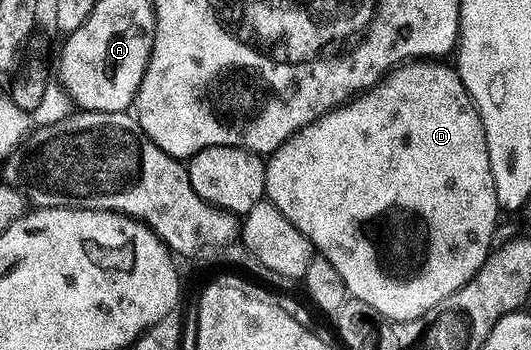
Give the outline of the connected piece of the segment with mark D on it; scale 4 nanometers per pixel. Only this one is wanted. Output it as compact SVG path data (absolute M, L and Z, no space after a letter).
M443 62L404 63L389 72L375 87L368 88L344 106L307 124L278 150L270 153L266 166L266 199L277 206L277 210L281 210L281 214L285 214L285 218L289 218L289 222L293 222L293 226L305 234L305 238L309 238L315 252L326 258L337 274L341 274L341 282L345 282L348 297L365 302L365 306L373 306L373 310L386 320L412 320L433 310L433 306L472 280L493 251L491 239L495 236L495 223L501 217L501 209L497 202L497 186L493 186L485 130L479 111L465 90L458 71L454 67L446 68Z

